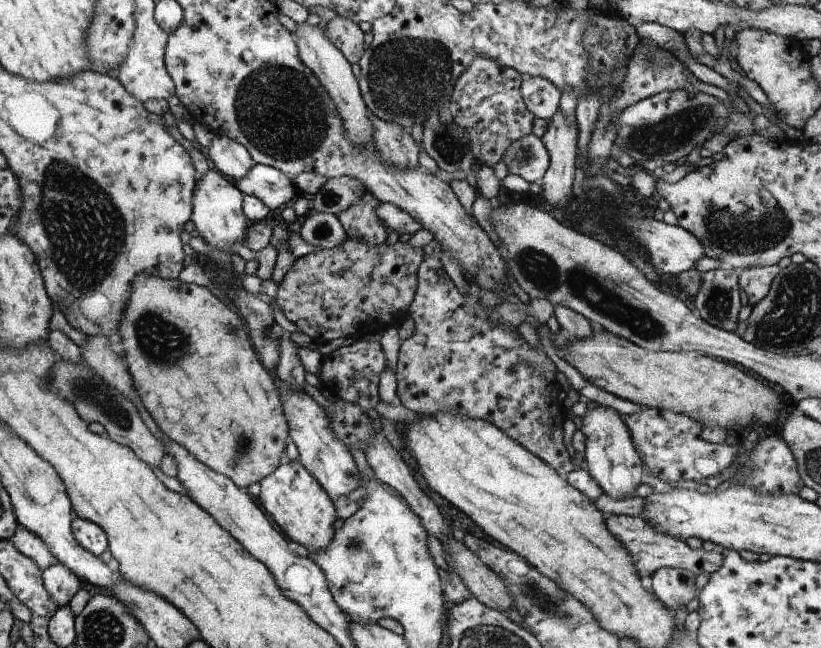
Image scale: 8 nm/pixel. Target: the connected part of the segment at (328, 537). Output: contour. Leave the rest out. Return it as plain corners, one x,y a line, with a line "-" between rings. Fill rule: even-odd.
297,460
284,461
272,474
260,482
261,492
257,496
261,505
272,516
274,522
290,537
302,544
309,552
326,550
334,538
336,512
328,493

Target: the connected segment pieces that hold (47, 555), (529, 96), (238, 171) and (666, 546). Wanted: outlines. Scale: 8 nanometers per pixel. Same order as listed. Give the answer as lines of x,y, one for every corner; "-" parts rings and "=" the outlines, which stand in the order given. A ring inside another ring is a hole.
19,525
14,535
10,538
10,542
23,555
33,559
42,571
49,566
58,564
57,558
49,549
49,546
34,531
29,531
=
525,76
521,86
525,105
539,119
549,119
558,109
562,92
543,76
=
224,134
216,135
205,152
213,168
222,171
226,178
233,178
236,182
242,180
256,164
242,143
=
609,515
606,517
606,522
613,535
629,550
642,577
652,576
658,569
665,568
686,569
695,576
710,576
724,564
724,554
720,550
713,549
707,552
702,547
690,548
684,539
677,539
670,533
656,530
652,523
642,517

